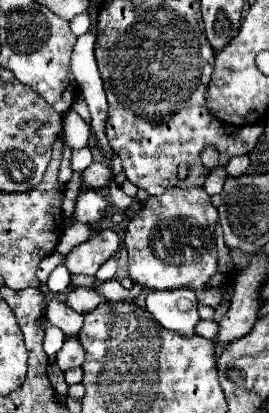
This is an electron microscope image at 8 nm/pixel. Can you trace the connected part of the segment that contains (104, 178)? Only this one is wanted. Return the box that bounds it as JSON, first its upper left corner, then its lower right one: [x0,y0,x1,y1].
[81,162,113,190]

